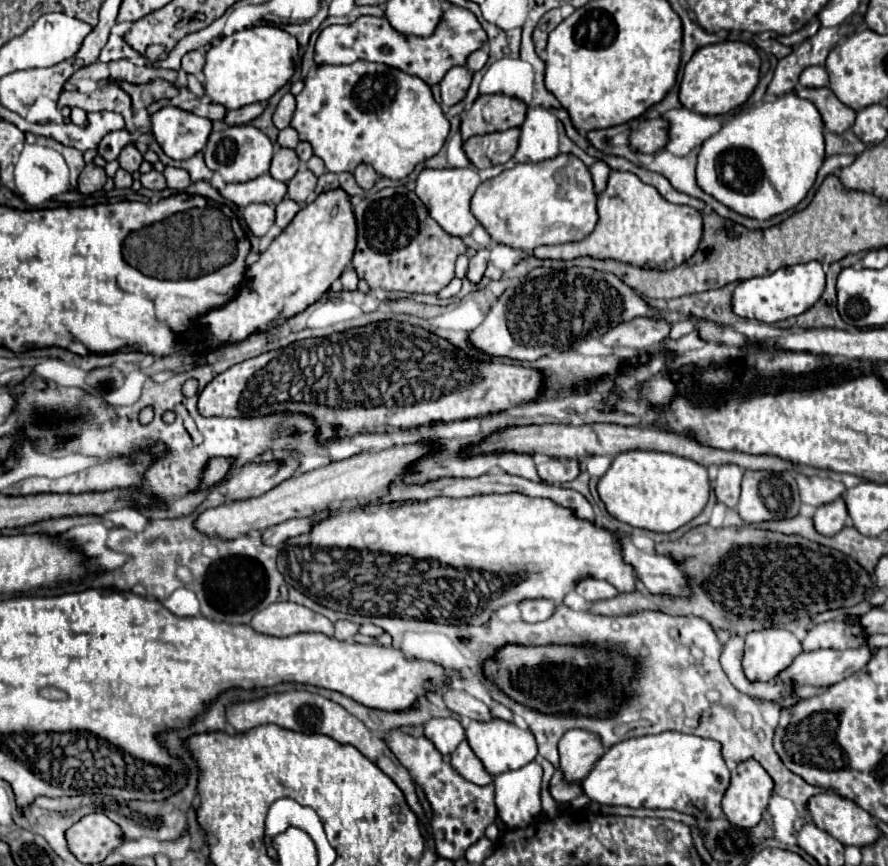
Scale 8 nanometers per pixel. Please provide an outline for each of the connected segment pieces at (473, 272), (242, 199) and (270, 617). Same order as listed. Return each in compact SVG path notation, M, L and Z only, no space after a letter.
M478 250L472 258L470 258L470 268L468 268L468 278L472 282L480 282L482 276L484 276L484 270L486 270L486 264L488 264L488 258L490 258L490 250Z
M262 174L254 180L242 182L242 184L226 184L226 188L220 190L220 194L226 200L234 202L236 206L246 206L246 204L254 204L254 202L276 206L278 202L282 202L286 198L288 186L286 186L286 182L272 178L270 174Z
M276 602L252 616L250 626L268 636L292 636L298 632L320 632L334 636L334 624L300 604L294 602Z

